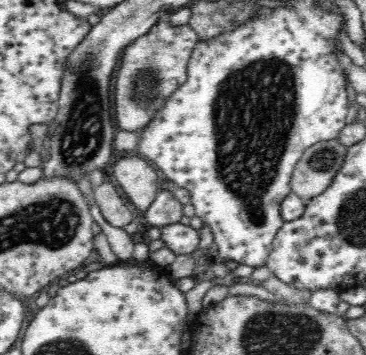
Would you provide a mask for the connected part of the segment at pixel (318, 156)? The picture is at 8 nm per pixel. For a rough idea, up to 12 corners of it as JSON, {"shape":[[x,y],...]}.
{"shape":[[336,139],[304,151],[292,191],[306,202],[324,193],[349,147]]}

